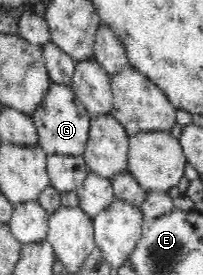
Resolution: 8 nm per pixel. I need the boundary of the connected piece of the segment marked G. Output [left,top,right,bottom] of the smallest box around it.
[32,83,91,156]

